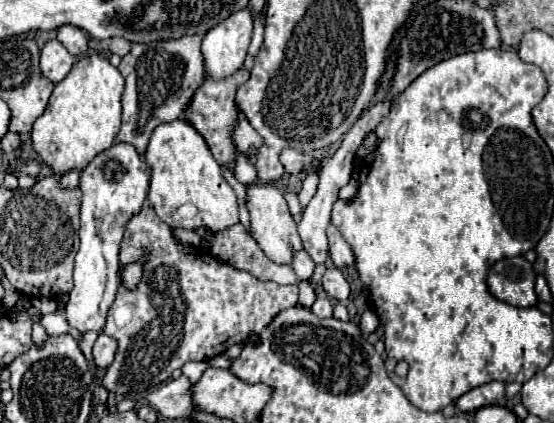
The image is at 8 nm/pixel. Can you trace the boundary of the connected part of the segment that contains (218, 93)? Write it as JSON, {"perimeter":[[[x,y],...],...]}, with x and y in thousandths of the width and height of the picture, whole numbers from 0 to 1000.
{"perimeter":[[[431,163],[413,187],[388,191],[388,187],[374,182],[363,196],[363,206],[352,215],[348,234],[341,239],[341,248],[334,253],[334,262],[327,272],[327,281],[338,286],[345,300],[352,300],[356,314],[370,329],[370,338],[381,352],[388,381],[399,395],[413,395],[413,404],[424,404],[424,376],[428,376],[428,348],[424,348],[421,310],[431,291],[431,253],[424,243],[424,220],[428,220],[428,206],[439,201],[449,187],[449,177],[453,173],[446,163]]]}

